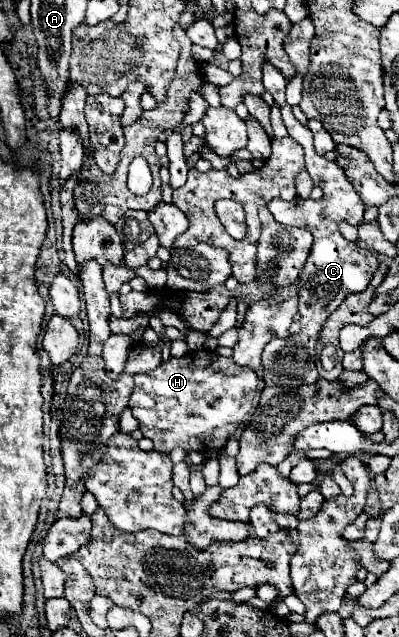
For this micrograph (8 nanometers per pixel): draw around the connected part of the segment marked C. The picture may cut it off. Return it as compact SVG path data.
M264 61L264 69L262 69L262 83L264 89L274 97L276 105L280 107L284 125L288 129L288 133L292 135L292 139L296 139L302 147L304 147L304 155L306 155L306 169L314 181L316 187L320 187L324 191L322 201L314 201L312 199L300 199L296 197L290 201L282 201L282 199L272 199L268 203L268 211L274 215L274 219L278 223L284 225L292 225L292 227L302 227L308 229L314 235L314 245L312 245L312 253L308 257L308 265L304 267L304 273L300 275L300 323L302 323L302 331L312 339L318 339L320 329L326 321L326 317L340 305L340 301L350 295L350 293L360 293L368 287L368 283L372 281L376 269L378 269L378 259L370 249L358 247L356 243L344 239L338 231L338 221L346 219L352 225L358 225L363 221L365 205L362 199L358 197L358 193L354 191L354 187L350 185L346 171L336 163L336 161L328 161L326 157L320 157L314 147L312 147L312 131L298 123L296 117L292 115L292 107L286 103L284 99L284 89L286 89L286 79L284 75L268 61Z

